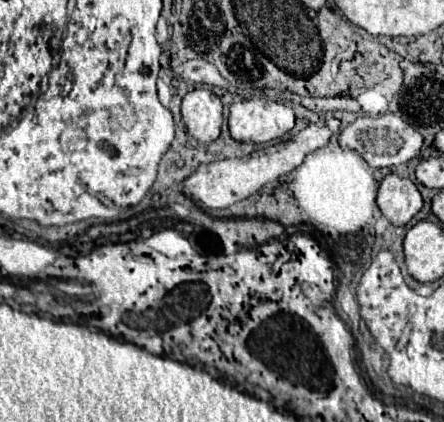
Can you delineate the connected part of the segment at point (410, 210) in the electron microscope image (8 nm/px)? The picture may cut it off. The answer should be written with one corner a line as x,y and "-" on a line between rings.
387,174
379,186
377,206
393,226
405,226
421,210
423,198
409,178

